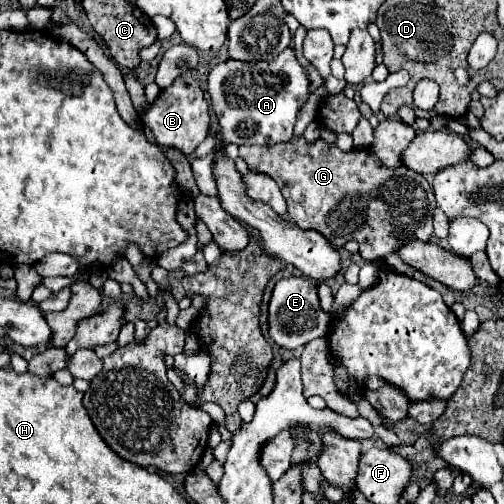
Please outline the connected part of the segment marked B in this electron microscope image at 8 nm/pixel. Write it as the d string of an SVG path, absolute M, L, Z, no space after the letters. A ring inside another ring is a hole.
M186 75L176 79L168 89L160 91L158 99L144 113L144 121L150 125L158 145L172 147L180 151L182 155L190 157L196 151L196 147L206 139L208 129L210 129L208 103L204 99L204 91L200 89L200 83L194 77L186 77ZM178 87L182 89L178 91Z

